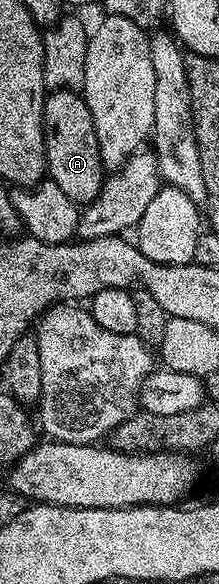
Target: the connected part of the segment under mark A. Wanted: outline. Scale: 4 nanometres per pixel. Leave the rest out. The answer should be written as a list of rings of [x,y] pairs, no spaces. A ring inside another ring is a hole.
[[[75,90],[50,91],[43,100],[43,132],[47,140],[47,143],[45,144],[45,152],[47,153],[47,174],[49,175],[50,181],[55,182],[57,188],[61,188],[61,192],[65,192],[65,196],[69,196],[69,200],[73,200],[77,204],[86,204],[93,201],[93,199],[103,190],[105,167],[101,160],[101,148],[97,144],[97,132],[93,128],[93,116],[85,104],[82,93],[76,92]]]

